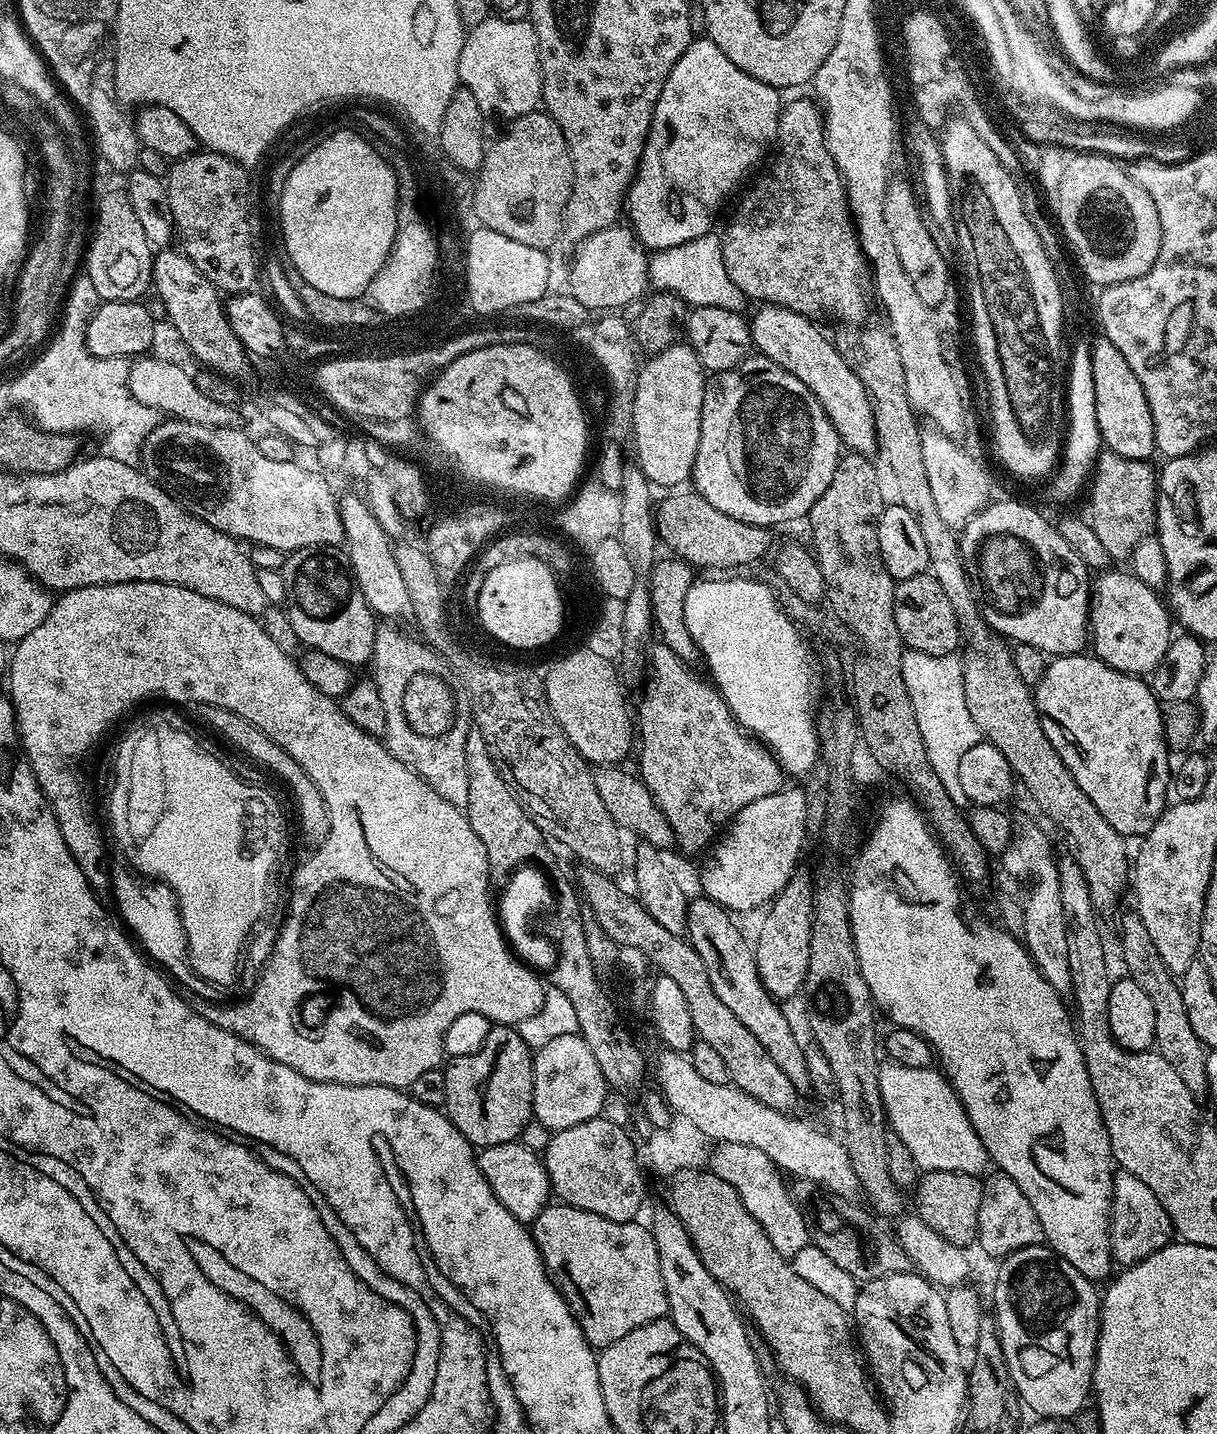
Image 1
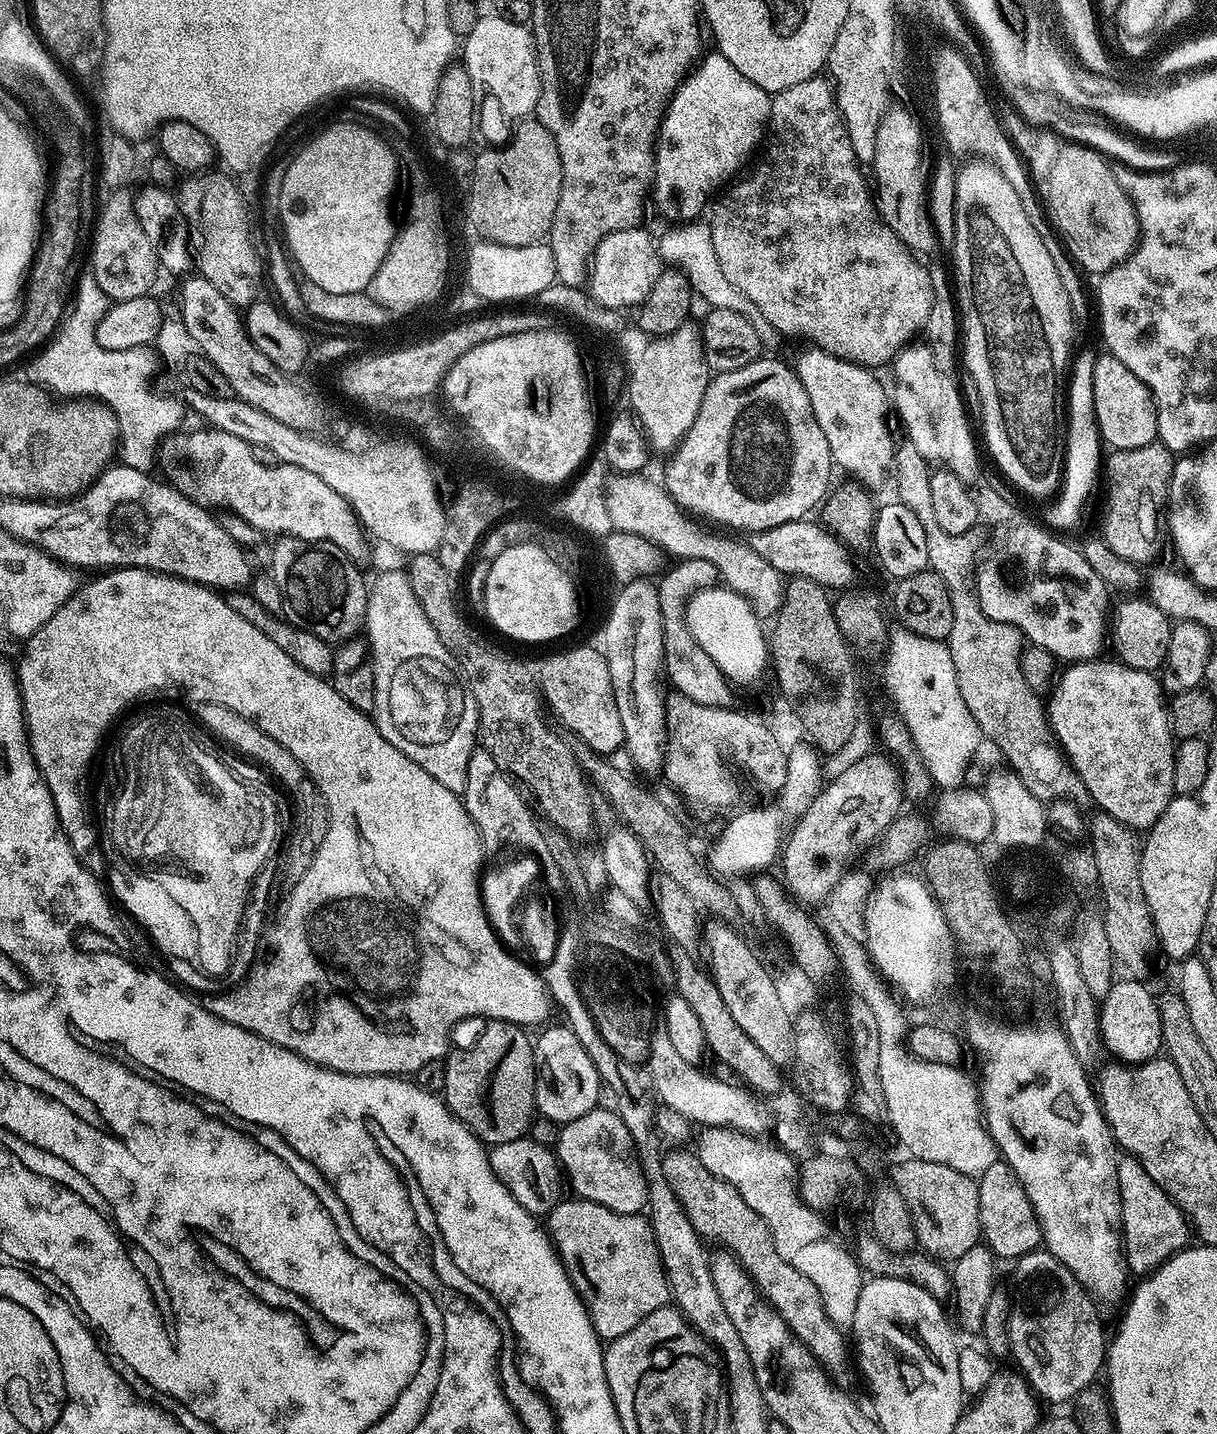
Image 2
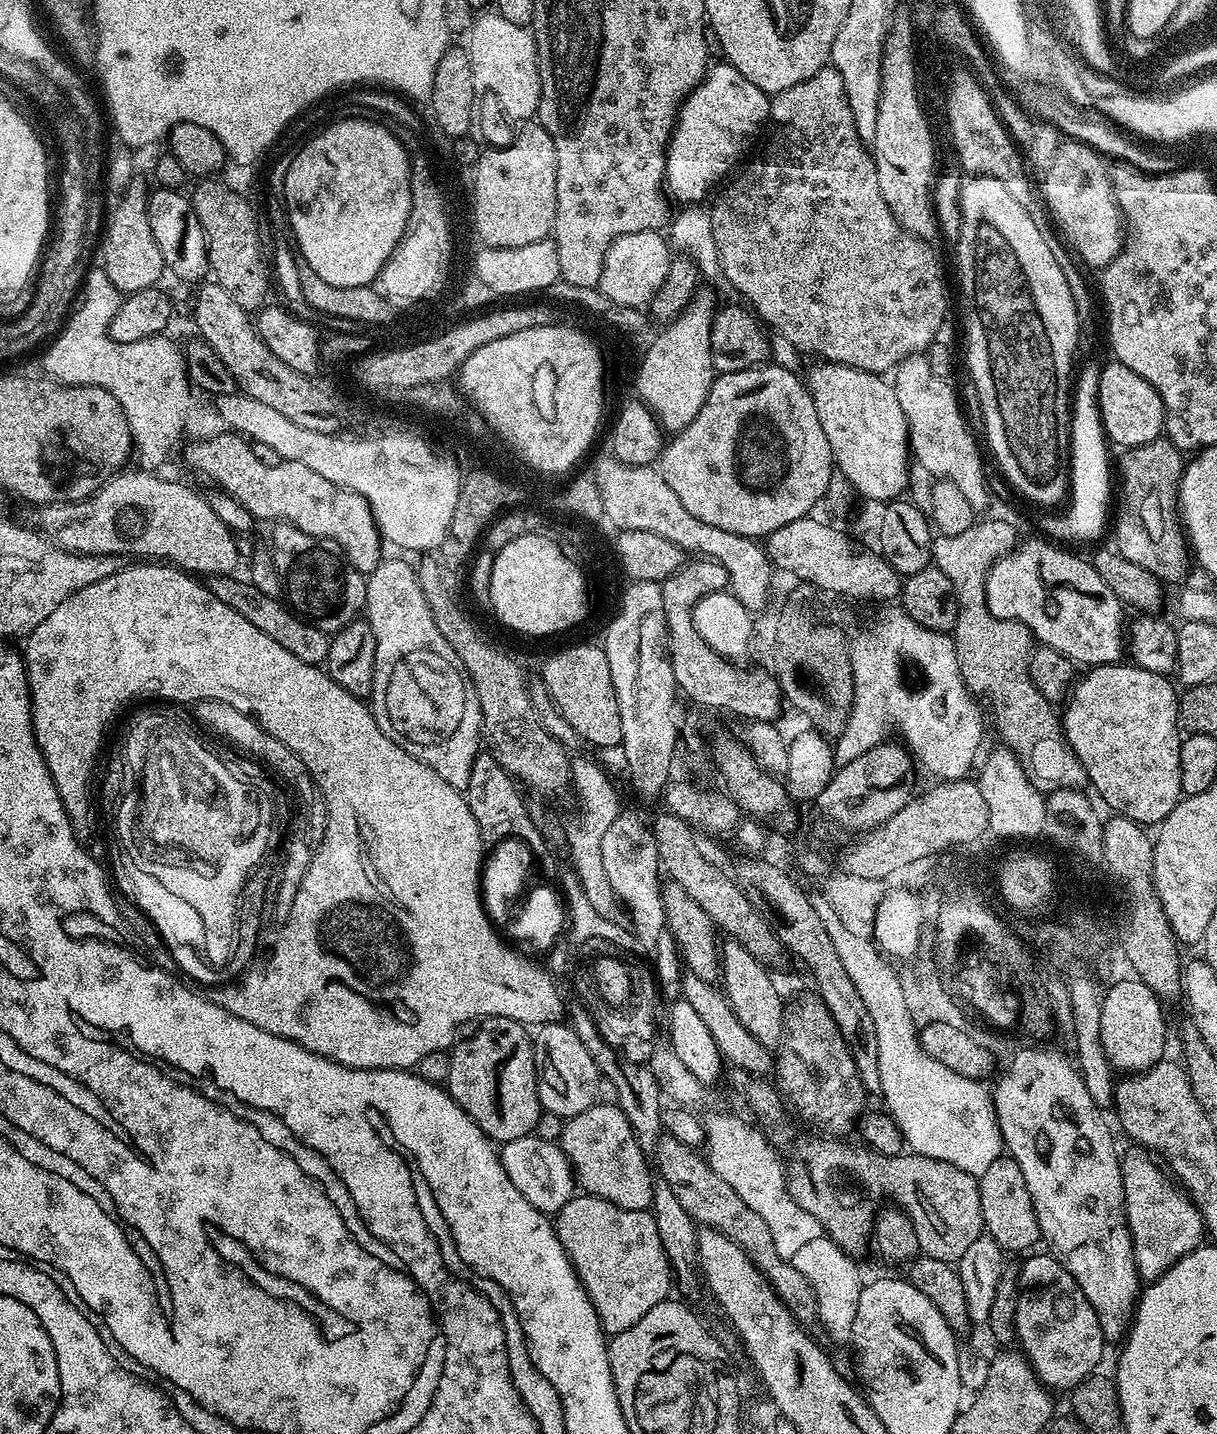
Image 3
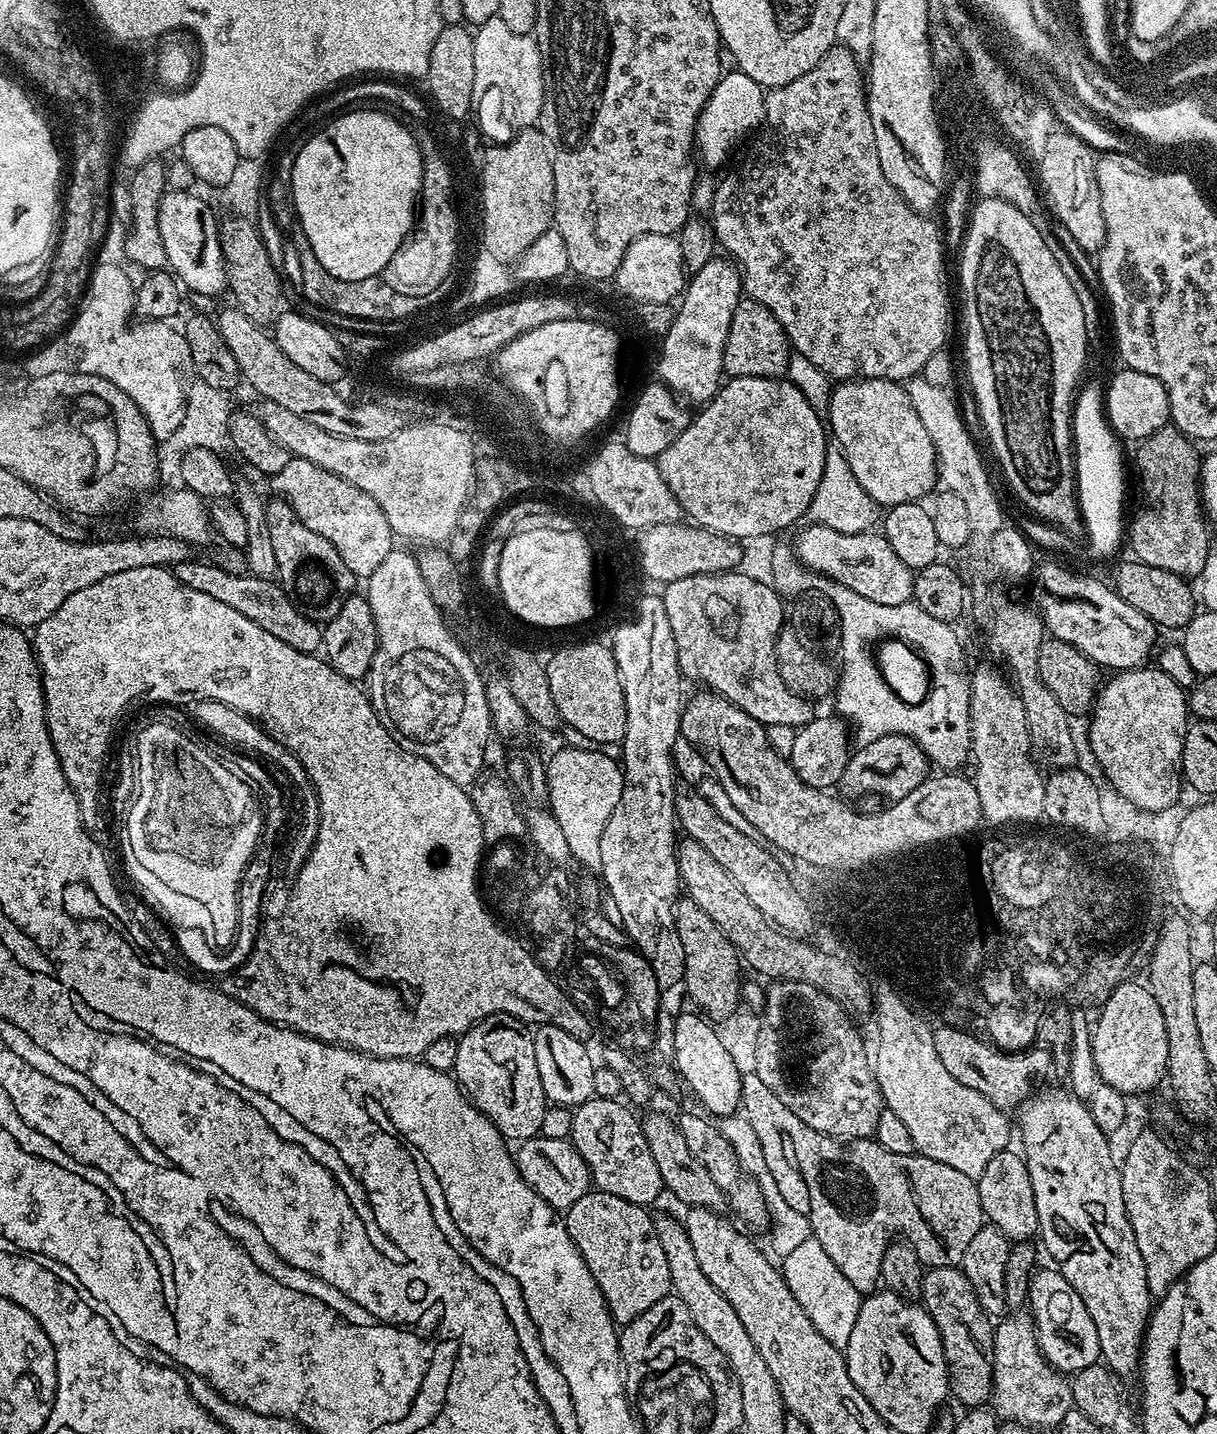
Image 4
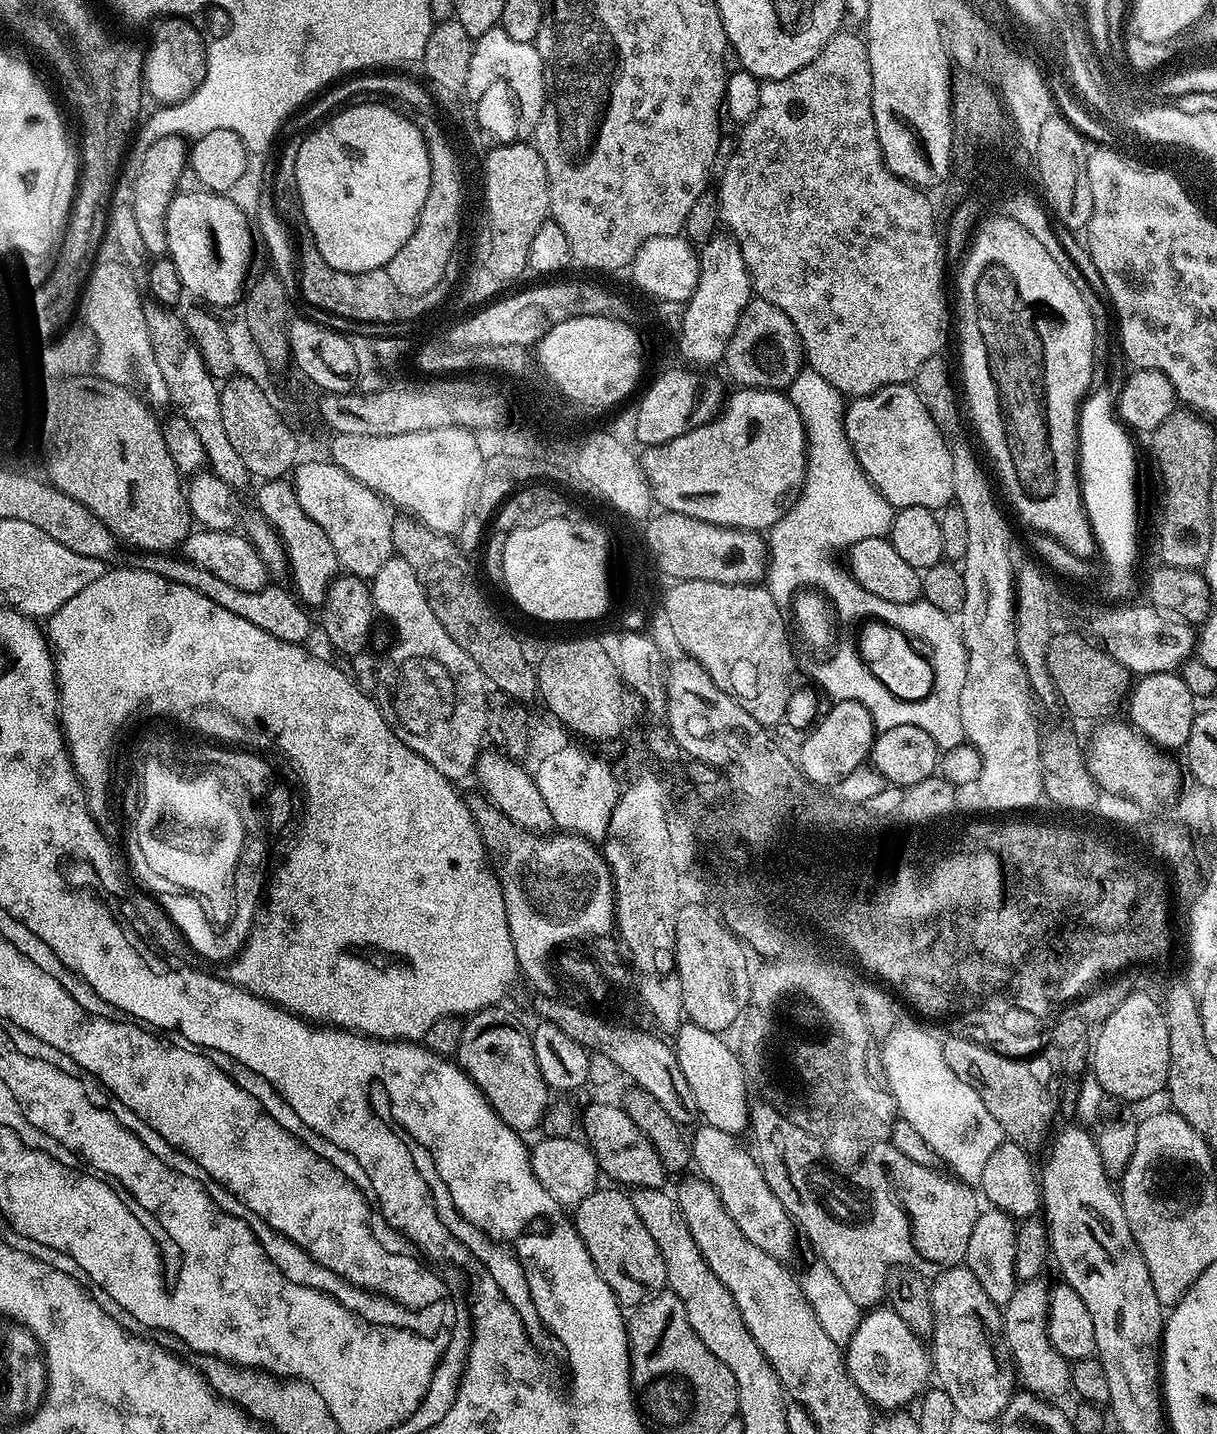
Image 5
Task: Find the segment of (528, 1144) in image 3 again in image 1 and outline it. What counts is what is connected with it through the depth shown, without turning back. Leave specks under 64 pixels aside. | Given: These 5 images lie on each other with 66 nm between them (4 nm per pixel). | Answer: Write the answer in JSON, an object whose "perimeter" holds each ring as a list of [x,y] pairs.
{"perimeter":[[[518,1142],[499,1144],[479,1149],[476,1164],[494,1198],[498,1198],[498,1202],[502,1202],[502,1206],[506,1206],[506,1210],[510,1210],[510,1214],[514,1214],[514,1218],[518,1218],[525,1226],[531,1225],[532,1220],[538,1218],[540,1211],[550,1202],[552,1183],[541,1153],[526,1150],[526,1146]]]}

